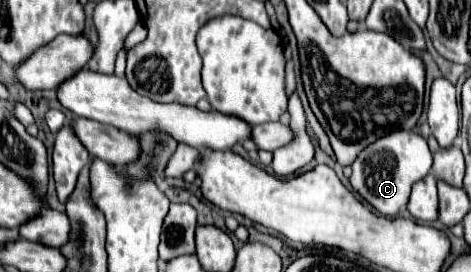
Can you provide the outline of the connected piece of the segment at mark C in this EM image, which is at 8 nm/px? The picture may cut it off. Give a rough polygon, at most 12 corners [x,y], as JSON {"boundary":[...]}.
{"boundary":[[417,131],[377,139],[353,163],[351,187],[397,217],[433,165]]}

